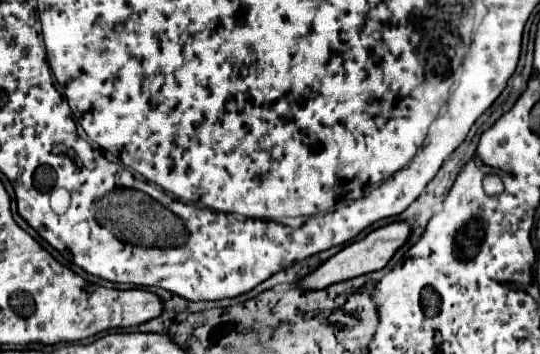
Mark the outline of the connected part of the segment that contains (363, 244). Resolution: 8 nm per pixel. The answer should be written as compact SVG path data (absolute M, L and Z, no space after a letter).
M395 221L395 223L389 223L385 227L373 229L361 241L355 241L355 243L347 245L343 251L339 251L329 261L325 261L317 271L307 275L299 285L307 287L309 291L315 291L315 289L321 289L321 287L329 287L329 285L333 285L337 281L347 281L347 279L353 279L353 277L359 277L359 275L367 275L367 273L379 271L391 261L395 251L401 245L407 243L409 235L411 235L411 223L409 221Z

